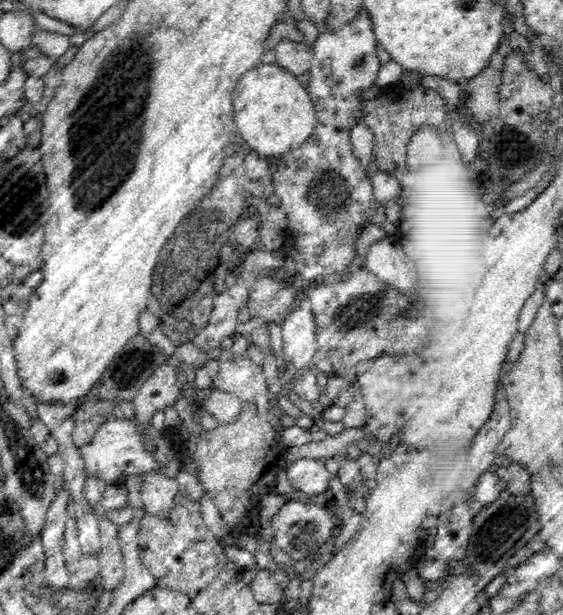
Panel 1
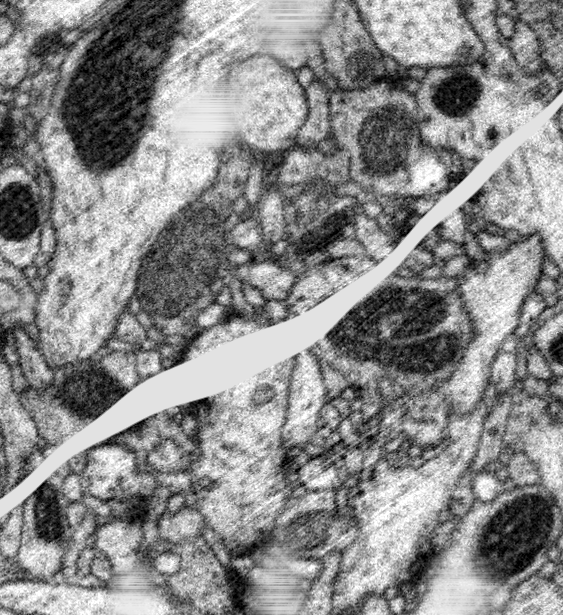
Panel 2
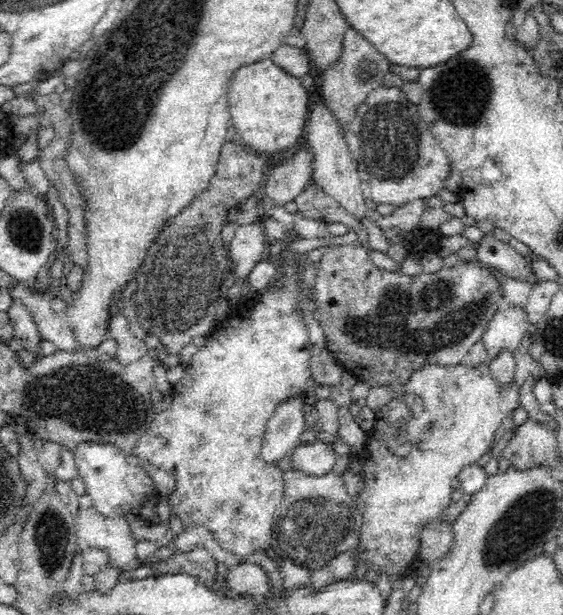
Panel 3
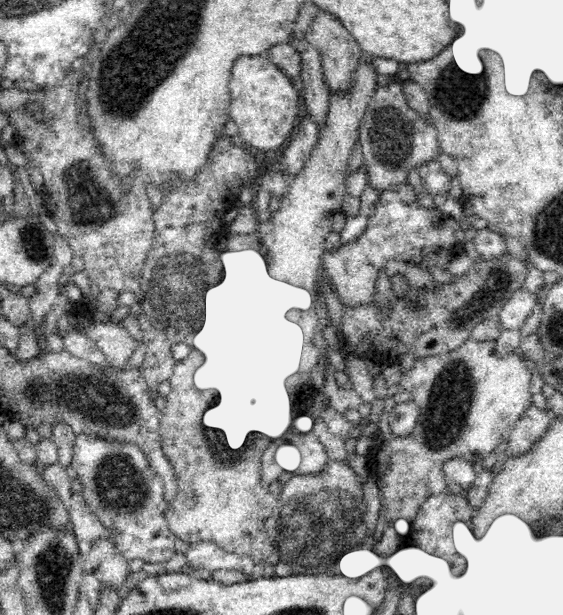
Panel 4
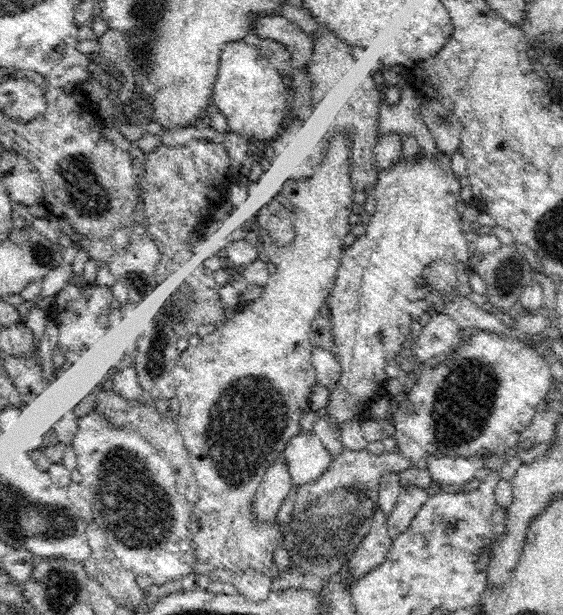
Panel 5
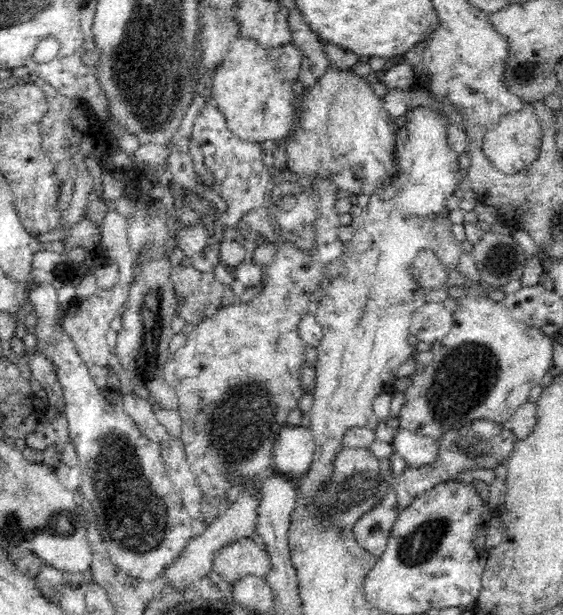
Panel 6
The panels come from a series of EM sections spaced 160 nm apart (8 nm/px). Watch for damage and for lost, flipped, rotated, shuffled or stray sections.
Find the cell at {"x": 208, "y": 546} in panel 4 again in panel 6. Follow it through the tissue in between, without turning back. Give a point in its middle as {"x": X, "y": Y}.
{"x": 253, "y": 591}

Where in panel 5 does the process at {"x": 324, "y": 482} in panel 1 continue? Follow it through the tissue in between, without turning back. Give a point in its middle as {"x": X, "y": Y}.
{"x": 307, "y": 460}

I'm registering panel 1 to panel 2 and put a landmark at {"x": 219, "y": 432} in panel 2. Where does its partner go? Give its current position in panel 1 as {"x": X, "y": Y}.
{"x": 207, "y": 416}

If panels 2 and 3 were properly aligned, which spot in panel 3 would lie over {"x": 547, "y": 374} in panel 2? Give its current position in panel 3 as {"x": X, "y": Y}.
{"x": 544, "y": 370}

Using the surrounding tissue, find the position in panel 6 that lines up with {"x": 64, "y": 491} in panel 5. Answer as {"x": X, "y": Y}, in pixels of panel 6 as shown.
{"x": 57, "y": 485}

